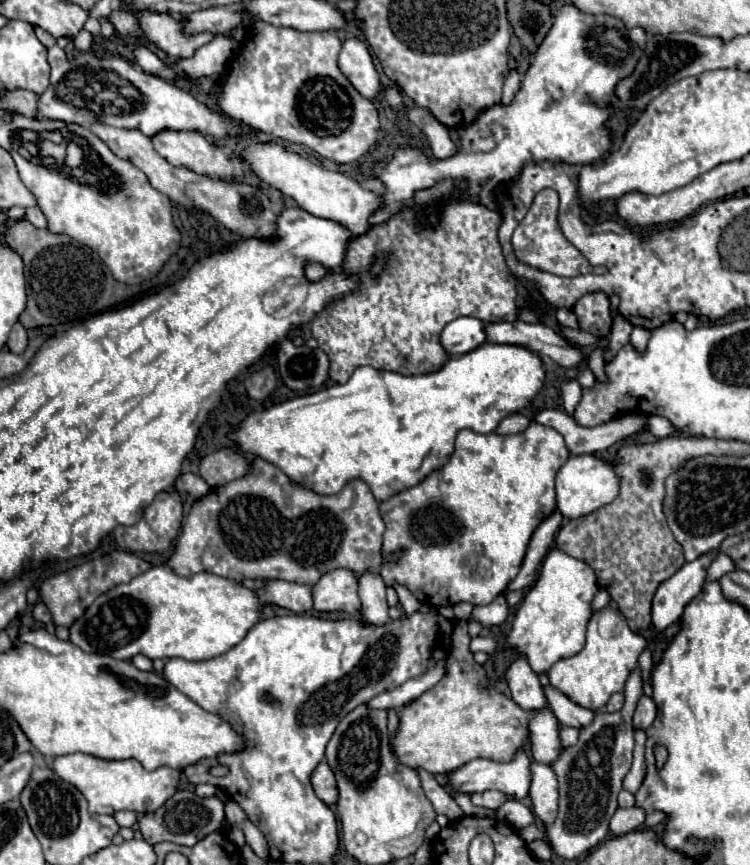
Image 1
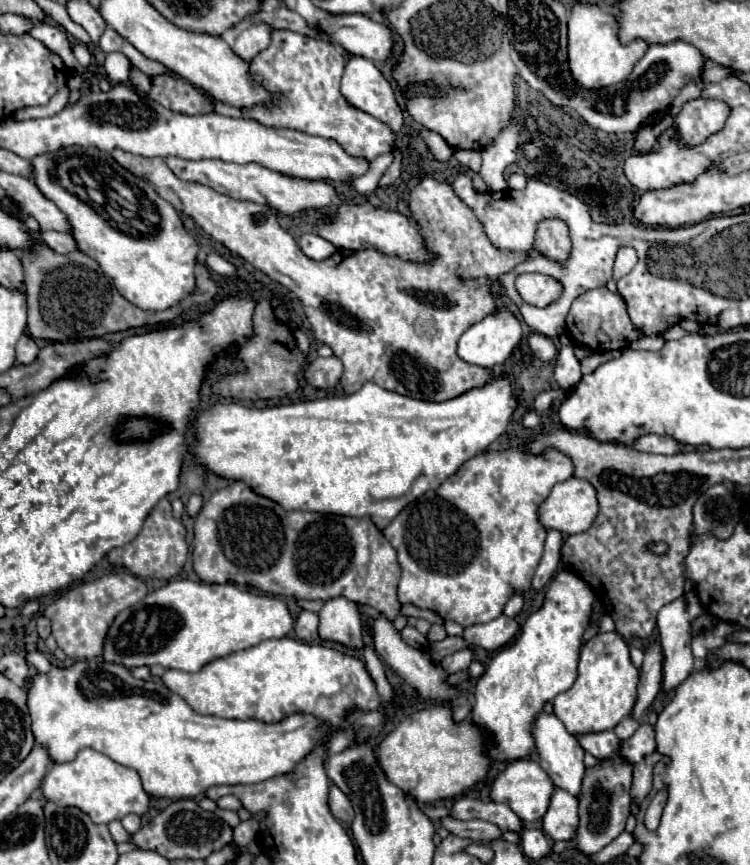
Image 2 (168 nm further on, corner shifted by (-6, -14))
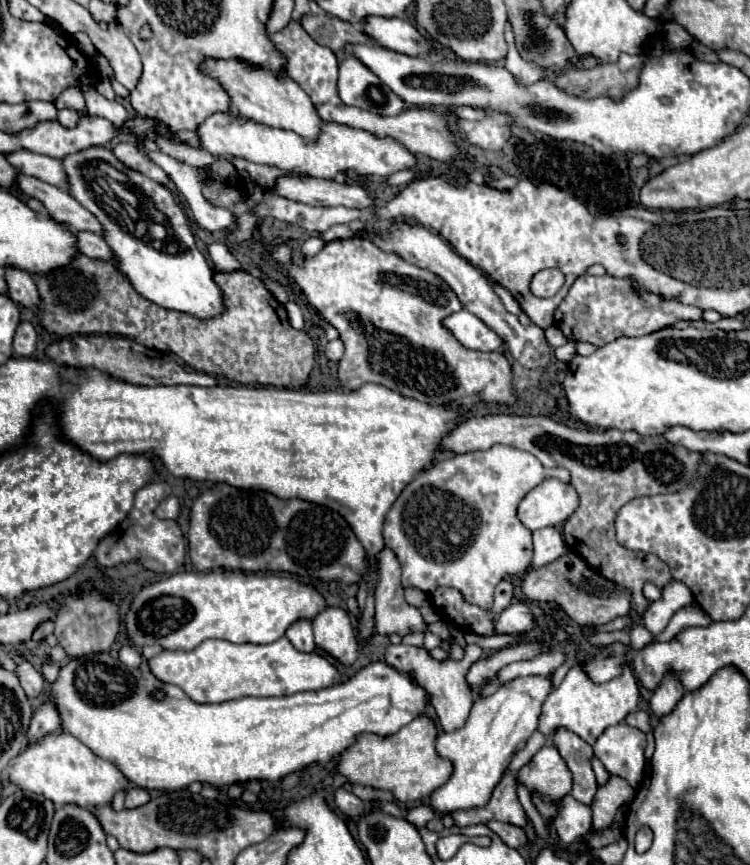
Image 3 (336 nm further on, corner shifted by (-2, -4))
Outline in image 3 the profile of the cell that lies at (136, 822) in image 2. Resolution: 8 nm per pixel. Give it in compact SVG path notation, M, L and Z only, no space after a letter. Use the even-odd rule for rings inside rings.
M134 786L134 788L130 788L126 792L126 804L124 804L124 808L132 810L132 808L138 808L138 806L144 806L148 800L150 800L150 794L144 788L136 788Z

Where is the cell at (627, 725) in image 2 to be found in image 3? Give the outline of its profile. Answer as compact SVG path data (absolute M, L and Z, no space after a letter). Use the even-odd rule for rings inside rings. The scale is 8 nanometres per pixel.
M634 710L634 712L630 712L630 714L626 716L626 722L628 722L630 726L634 726L634 728L640 728L642 732L652 730L652 718L650 718L650 714L648 714L648 712Z

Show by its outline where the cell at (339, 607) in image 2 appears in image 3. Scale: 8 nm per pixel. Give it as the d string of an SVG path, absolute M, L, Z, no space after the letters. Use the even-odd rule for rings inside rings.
M326 606L314 616L312 626L316 644L336 660L340 660L342 664L352 664L358 658L356 634L344 608Z

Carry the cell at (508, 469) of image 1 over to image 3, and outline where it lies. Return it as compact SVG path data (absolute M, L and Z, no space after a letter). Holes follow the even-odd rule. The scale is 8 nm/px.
M496 444L492 446L490 450L478 450L478 452L466 452L466 454L456 454L452 458L446 458L446 460L440 460L436 462L432 468L424 470L422 474L418 474L418 478L414 478L404 490L402 494L398 496L398 500L394 502L394 506L390 508L386 520L384 520L384 544L388 544L400 564L402 564L402 586L404 588L418 588L426 594L432 594L436 588L444 586L444 588L456 588L460 590L460 594L464 596L466 602L474 604L474 606L480 606L484 610L490 610L492 604L494 604L494 588L496 584L506 576L506 574L512 574L512 576L524 576L530 568L530 562L532 562L532 532L518 520L518 504L520 500L536 486L540 484L540 480L544 478L558 478L558 480L564 480L568 482L570 480L570 472L566 468L544 468L540 464L540 460L536 456L532 456L530 452L524 452L524 450L518 450L518 448L512 448L512 446L502 446L502 444Z

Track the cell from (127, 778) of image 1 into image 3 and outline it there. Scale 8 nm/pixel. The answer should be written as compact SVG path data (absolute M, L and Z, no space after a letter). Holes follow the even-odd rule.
M52 734L26 746L8 766L8 780L22 790L48 796L54 804L78 804L82 808L108 806L118 790L128 790L128 778L114 762L96 756L86 744L70 734Z

